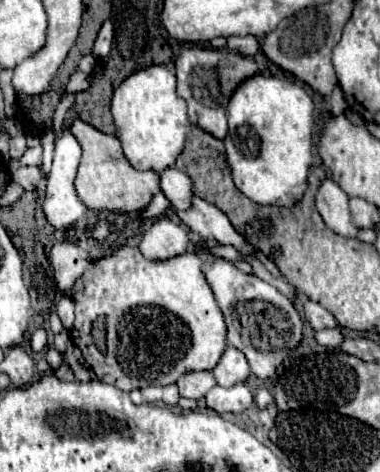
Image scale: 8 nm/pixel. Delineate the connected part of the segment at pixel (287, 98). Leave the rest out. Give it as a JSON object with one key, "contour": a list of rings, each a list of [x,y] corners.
{"contour":[[[253,75],[247,77],[231,95],[225,115],[229,121],[229,131],[225,137],[227,165],[235,187],[259,205],[279,205],[291,207],[297,203],[307,187],[307,173],[313,163],[313,101],[305,87],[297,82],[273,75]]]}

